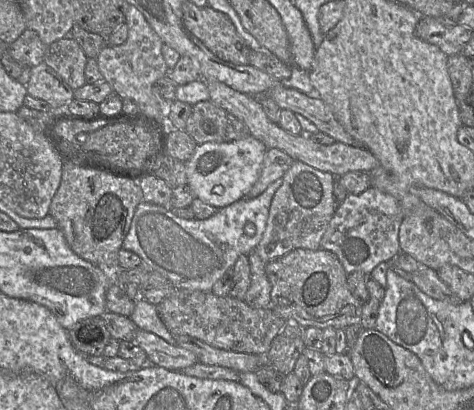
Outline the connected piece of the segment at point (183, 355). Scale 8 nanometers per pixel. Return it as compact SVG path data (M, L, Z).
M142 329L137 330L132 341L146 353L147 364L163 367L170 371L182 371L198 362L192 351L176 344L169 344L159 336Z

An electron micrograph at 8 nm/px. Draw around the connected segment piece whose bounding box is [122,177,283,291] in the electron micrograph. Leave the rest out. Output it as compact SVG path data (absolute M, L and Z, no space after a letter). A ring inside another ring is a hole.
M283 178L271 183L267 189L253 199L241 199L218 209L211 217L203 220L183 219L176 216L170 207L142 201L138 204L122 248L136 253L149 270L159 272L176 288L194 291L212 291L214 283L235 264L240 255L255 250L265 232L273 196L282 185Z

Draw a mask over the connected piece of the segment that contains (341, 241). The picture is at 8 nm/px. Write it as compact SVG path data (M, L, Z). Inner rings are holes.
M375 187L358 195L349 194L337 206L320 247L336 255L347 275L355 271L370 275L377 265L393 261L401 252L399 229L403 219L398 201Z

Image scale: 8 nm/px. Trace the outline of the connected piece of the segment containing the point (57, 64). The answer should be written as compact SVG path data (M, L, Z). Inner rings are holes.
M64 37L47 46L44 63L57 72L76 90L86 84L85 66L88 58L74 38Z

